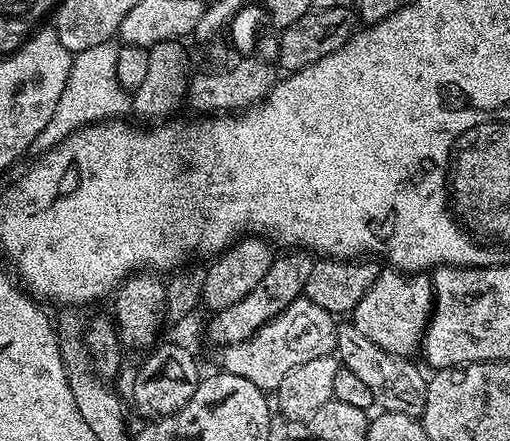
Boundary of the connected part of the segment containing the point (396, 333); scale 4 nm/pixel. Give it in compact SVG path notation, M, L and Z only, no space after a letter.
M392 268L382 269L381 275L371 284L371 292L359 300L353 309L351 321L367 340L379 344L388 354L413 356L422 349L429 317L433 315L433 279L428 273L405 273Z

